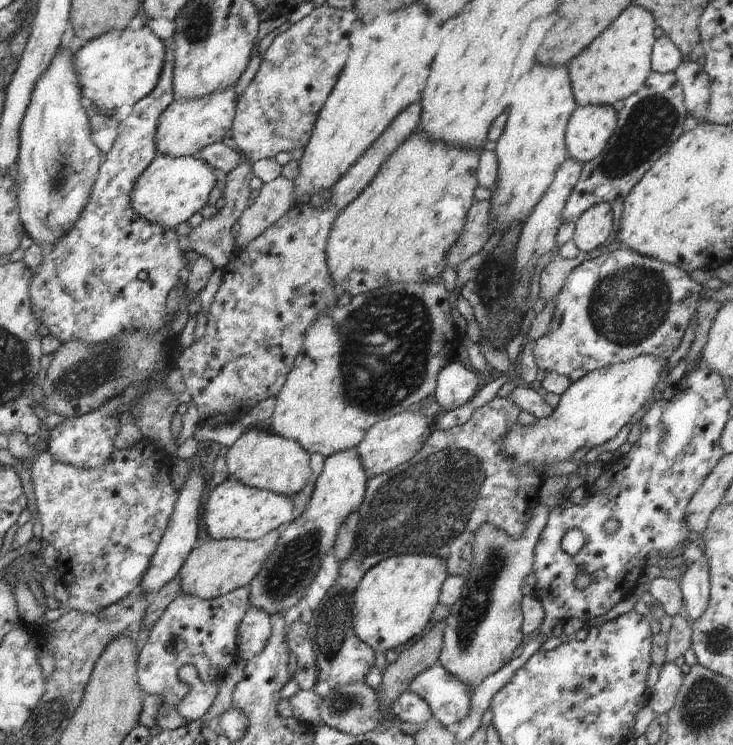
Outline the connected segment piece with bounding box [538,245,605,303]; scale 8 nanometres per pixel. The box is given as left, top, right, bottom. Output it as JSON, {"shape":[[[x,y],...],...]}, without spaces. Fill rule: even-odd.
{"shape":[[[602,245],[598,250],[590,252],[590,254],[580,253],[574,259],[564,259],[561,255],[554,258],[540,274],[540,280],[538,280],[540,282],[539,297],[546,303],[554,301],[564,286],[564,282],[566,282],[570,272],[579,264],[582,264],[584,260],[594,258],[596,252],[600,254],[600,250],[604,250],[604,247],[605,245]]]}

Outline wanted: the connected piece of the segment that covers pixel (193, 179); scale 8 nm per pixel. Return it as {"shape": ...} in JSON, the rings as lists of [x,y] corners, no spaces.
{"shape":[[[158,155],[136,179],[131,192],[132,210],[137,217],[174,230],[206,204],[216,184],[212,171],[213,168],[198,156],[174,158]]]}

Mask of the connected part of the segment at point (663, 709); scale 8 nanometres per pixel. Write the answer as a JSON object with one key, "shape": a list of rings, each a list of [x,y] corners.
{"shape":[[[674,663],[661,666],[658,682],[648,690],[647,706],[658,714],[666,714],[675,703],[675,696],[682,684],[684,674]]]}

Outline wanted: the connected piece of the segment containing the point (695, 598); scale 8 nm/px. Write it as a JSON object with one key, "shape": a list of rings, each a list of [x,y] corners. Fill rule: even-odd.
{"shape":[[[704,554],[693,562],[678,581],[683,596],[683,608],[690,622],[703,615],[709,603],[709,564]]]}

